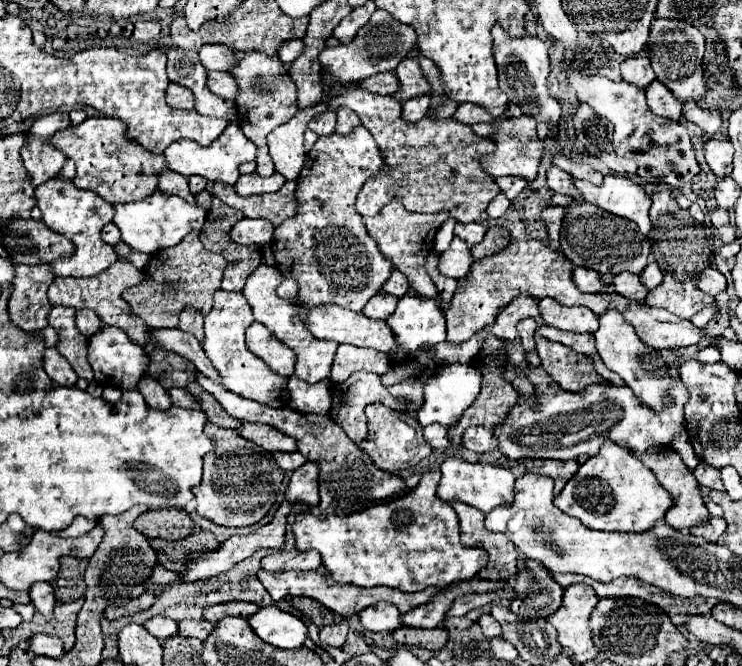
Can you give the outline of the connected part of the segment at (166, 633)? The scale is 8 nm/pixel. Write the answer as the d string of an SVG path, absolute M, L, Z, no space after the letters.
M156 615L152 617L150 621L144 623L144 627L160 641L166 641L174 635L178 635L178 623L174 619L168 619L168 617L162 617L162 615Z

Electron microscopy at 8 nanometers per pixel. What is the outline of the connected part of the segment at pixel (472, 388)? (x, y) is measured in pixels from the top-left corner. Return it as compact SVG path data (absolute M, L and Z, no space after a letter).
M444 363L434 375L430 375L424 381L424 395L426 395L426 405L420 407L418 411L418 421L422 427L430 425L430 423L440 423L440 425L454 425L460 415L464 413L464 409L478 397L480 393L480 371L474 369L472 365L462 365L462 363L454 363L448 365Z

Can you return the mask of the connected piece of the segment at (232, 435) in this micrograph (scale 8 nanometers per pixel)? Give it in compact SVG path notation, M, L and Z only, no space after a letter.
M206 423L204 433L212 439L212 451L204 457L204 475L198 487L192 489L198 507L196 511L226 527L246 527L258 523L276 503L284 473L276 465L272 453L244 439L234 429L222 429Z

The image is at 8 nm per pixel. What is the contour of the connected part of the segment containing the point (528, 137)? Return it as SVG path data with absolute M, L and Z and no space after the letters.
M522 115L522 117L516 117L516 119L504 119L500 123L500 129L496 129L496 133L492 133L492 127L488 123L476 123L476 125L472 125L472 129L478 135L490 137L496 143L496 151L492 155L482 157L482 165L492 177L512 175L512 177L522 177L526 181L532 181L536 177L542 155L544 155L544 141L538 137L536 121L532 117Z

